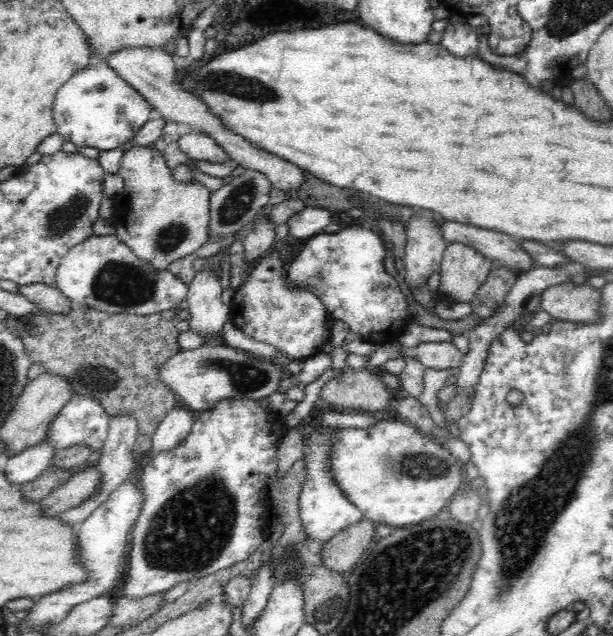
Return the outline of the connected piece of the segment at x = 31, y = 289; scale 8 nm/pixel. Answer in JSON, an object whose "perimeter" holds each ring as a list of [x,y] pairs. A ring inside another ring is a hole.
{"perimeter":[[[30,284],[18,287],[18,294],[36,304],[44,312],[68,313],[75,306],[62,296],[56,285]]]}

